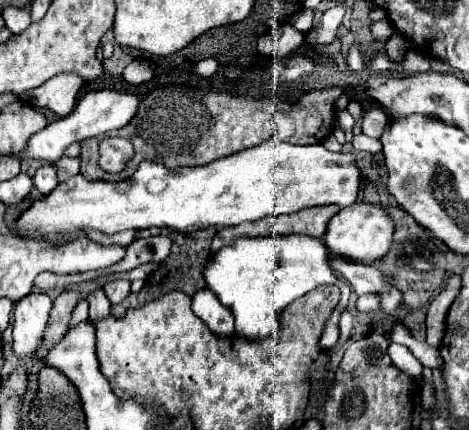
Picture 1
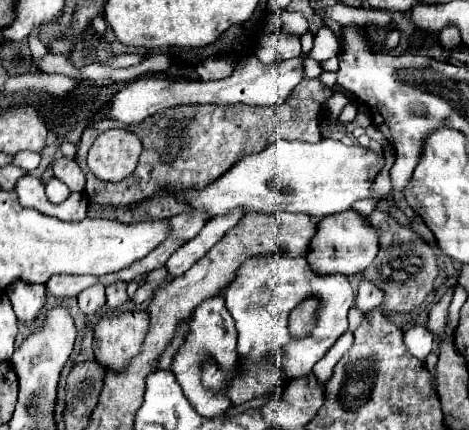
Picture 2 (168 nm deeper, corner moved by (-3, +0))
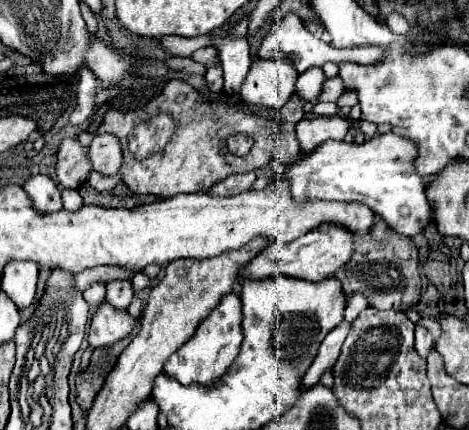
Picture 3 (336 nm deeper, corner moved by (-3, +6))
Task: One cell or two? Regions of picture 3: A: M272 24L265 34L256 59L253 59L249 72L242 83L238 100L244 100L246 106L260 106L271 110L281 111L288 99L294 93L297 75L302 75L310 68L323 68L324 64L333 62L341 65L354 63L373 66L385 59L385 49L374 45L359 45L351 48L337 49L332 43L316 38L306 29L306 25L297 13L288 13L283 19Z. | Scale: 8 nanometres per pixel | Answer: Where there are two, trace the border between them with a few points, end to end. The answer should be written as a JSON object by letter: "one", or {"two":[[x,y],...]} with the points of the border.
{"A":{"two":[[256,58],[287,59],[297,74]]}}

